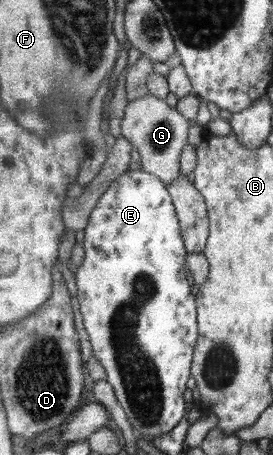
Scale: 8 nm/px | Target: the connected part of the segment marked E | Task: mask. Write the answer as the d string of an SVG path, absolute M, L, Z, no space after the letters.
M141 169L133 171L125 170L118 175L102 192L93 208L89 212L86 226L82 229L84 236L82 246L84 256L79 267L73 272L75 277L76 298L79 302L79 312L83 321L83 328L89 337L91 345L91 354L105 372L104 380L113 388L117 403L123 408L125 419L131 423L131 429L136 435L143 436L146 439L159 437L167 431L171 431L185 415L183 410L187 405L187 389L185 381L190 375L189 367L192 352L197 338L196 311L191 295L191 287L185 280L185 256L186 251L183 247L181 236L179 235L178 221L172 206L168 191L164 183L157 179L153 174L147 173Z

